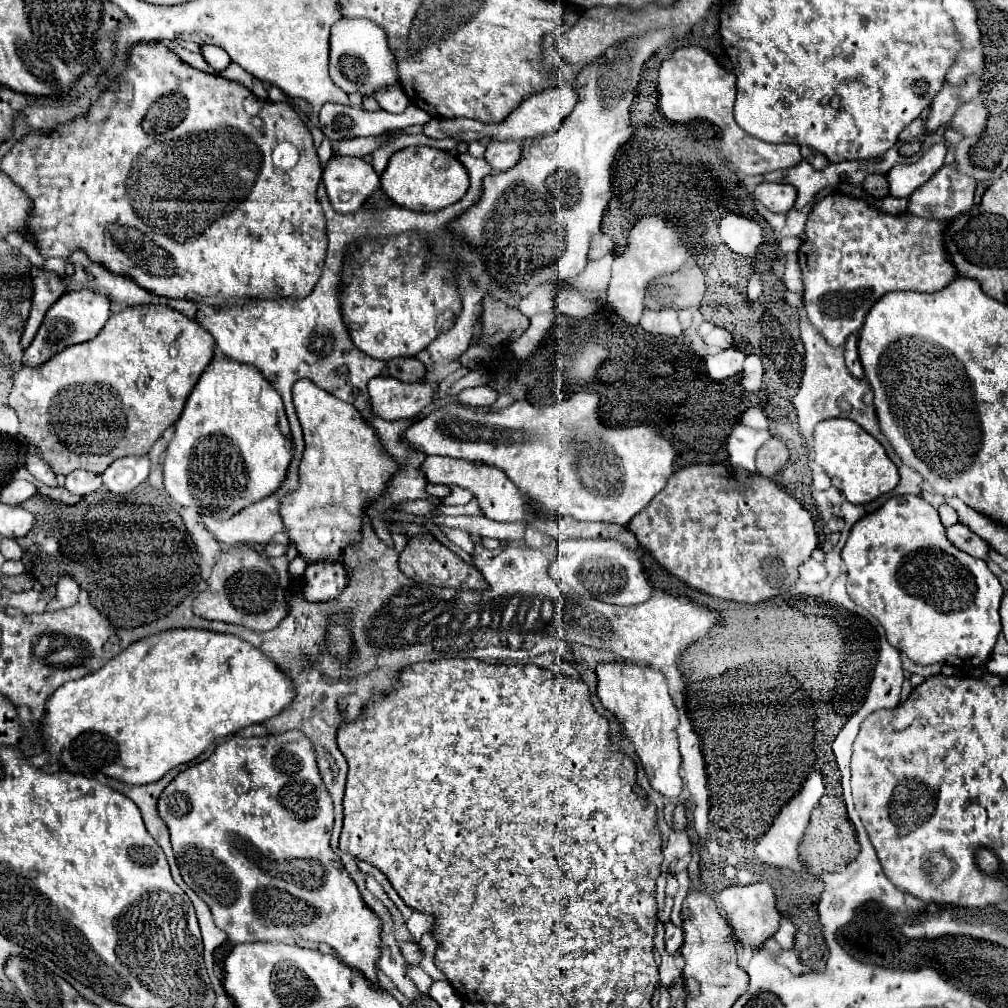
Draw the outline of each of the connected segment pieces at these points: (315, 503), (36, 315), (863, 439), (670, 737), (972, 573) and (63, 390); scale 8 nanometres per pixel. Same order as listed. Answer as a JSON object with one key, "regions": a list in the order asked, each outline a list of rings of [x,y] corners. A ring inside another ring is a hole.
{"regions":[[[[298,380],[292,392],[306,448],[298,470],[298,488],[282,498],[280,516],[290,542],[306,564],[336,564],[346,546],[360,542],[366,508],[382,496],[402,464],[386,454],[378,434],[348,402],[334,398],[310,380]]],[[[30,266],[30,276],[32,276],[32,284],[34,284],[34,296],[32,296],[30,318],[28,318],[26,330],[22,334],[22,340],[20,340],[24,350],[34,340],[34,336],[44,320],[46,310],[50,310],[50,306],[66,292],[66,284],[62,282],[62,278],[50,270]]],[[[828,418],[816,424],[814,430],[814,460],[830,478],[840,478],[842,492],[852,504],[866,504],[880,494],[896,488],[900,476],[898,468],[886,456],[886,450],[860,424],[844,418]]],[[[602,662],[602,664],[598,664],[596,674],[598,674],[598,698],[600,698],[602,706],[606,710],[610,710],[614,714],[614,718],[620,722],[622,734],[634,744],[636,754],[638,754],[638,758],[644,766],[644,772],[648,776],[650,786],[656,792],[660,792],[662,796],[666,796],[670,800],[676,800],[680,796],[680,790],[682,790],[682,778],[678,774],[682,758],[680,758],[678,742],[676,742],[676,734],[674,734],[674,728],[678,724],[678,710],[676,710],[674,700],[670,698],[668,682],[666,682],[664,674],[660,670],[654,670],[654,668],[648,668],[648,666],[620,664],[620,662],[612,662],[612,664]]],[[[896,496],[860,518],[842,550],[848,566],[848,594],[886,630],[888,642],[916,664],[950,664],[958,668],[984,666],[1000,634],[1000,602],[1006,594],[986,560],[958,550],[944,532],[936,508],[922,496]]],[[[134,306],[110,316],[94,340],[70,346],[70,350],[56,354],[44,366],[20,368],[8,396],[8,406],[18,414],[20,436],[38,448],[54,474],[68,476],[78,468],[102,474],[118,458],[148,454],[162,432],[180,418],[192,388],[212,356],[214,338],[178,310]]]]}

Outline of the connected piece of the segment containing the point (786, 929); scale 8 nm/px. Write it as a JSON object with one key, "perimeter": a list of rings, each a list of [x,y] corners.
{"perimeter":[[[782,918],[780,920],[780,930],[774,934],[774,940],[784,948],[784,950],[790,950],[794,946],[794,924],[788,920],[788,918]]]}

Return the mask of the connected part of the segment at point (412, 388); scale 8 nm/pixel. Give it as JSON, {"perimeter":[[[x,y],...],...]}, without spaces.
{"perimeter":[[[378,376],[368,382],[370,402],[374,414],[384,420],[406,420],[422,414],[432,402],[436,392],[430,384],[406,384],[390,376]]]}

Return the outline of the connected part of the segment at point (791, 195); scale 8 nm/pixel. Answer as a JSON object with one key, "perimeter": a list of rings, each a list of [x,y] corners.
{"perimeter":[[[762,182],[756,186],[754,196],[772,212],[786,214],[796,202],[796,188],[790,184],[770,184]]]}

